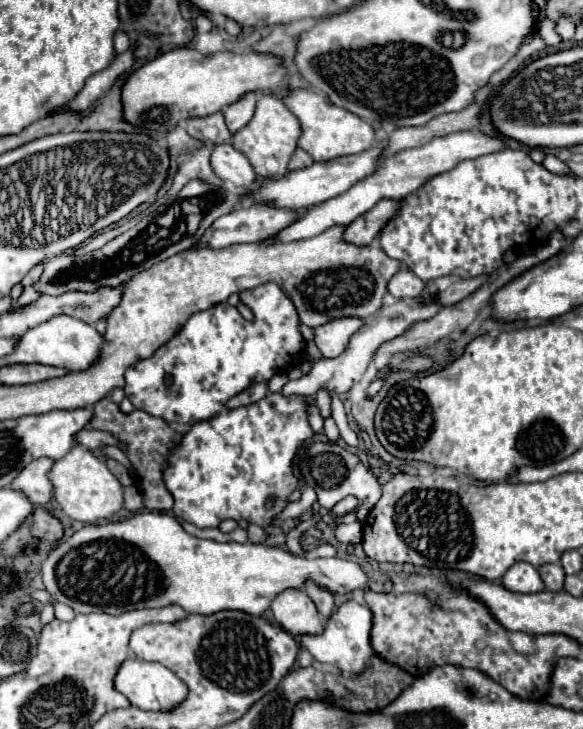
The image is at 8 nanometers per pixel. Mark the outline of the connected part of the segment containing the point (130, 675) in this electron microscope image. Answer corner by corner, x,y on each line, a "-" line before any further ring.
134,658
124,662
124,666
120,666
114,684
116,690
120,690
132,702
132,706
138,706
140,710
152,710
152,712
170,712
188,696
188,686
172,670
168,670
158,662
144,662

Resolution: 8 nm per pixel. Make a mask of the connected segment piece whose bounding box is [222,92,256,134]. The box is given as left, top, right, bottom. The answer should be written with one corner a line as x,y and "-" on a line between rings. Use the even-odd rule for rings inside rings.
252,92
242,96
238,102
226,106
222,112
224,112
224,118
226,118
228,130
234,134
240,128
244,128
252,120
254,110
256,110
256,96

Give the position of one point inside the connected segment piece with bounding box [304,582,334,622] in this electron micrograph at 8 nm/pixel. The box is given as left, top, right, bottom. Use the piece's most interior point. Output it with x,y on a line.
324,602

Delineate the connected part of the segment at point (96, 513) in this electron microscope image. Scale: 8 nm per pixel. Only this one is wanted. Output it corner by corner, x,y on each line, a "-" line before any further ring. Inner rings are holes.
76,444
64,458
56,460
52,466
52,484
56,486
56,502
62,510
82,524
98,524
104,520
112,520
124,508
124,492
118,478
106,468
100,458
96,458
90,450

